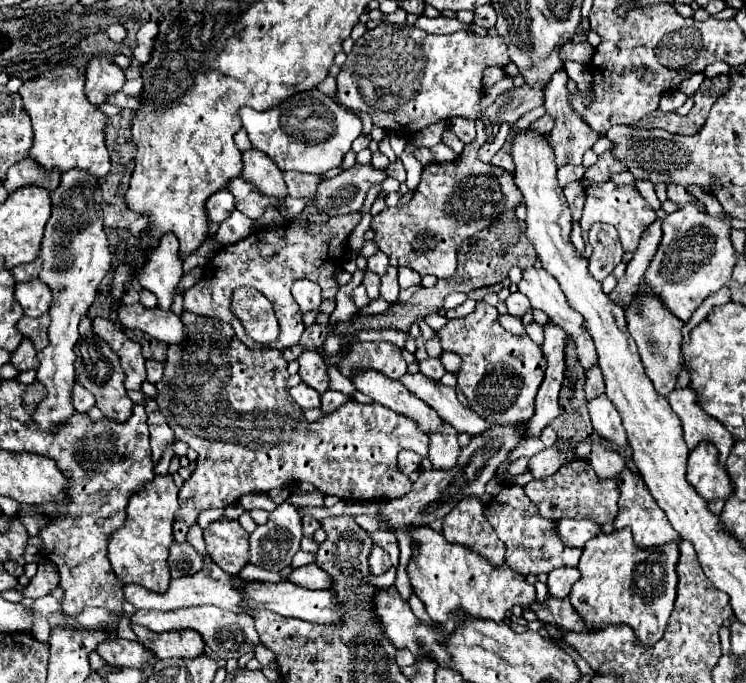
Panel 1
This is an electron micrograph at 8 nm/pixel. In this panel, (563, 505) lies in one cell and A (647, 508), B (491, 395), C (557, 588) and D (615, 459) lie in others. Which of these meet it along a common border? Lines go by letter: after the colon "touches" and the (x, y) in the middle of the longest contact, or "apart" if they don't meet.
A: touches (618, 499)
B: apart
C: apart
D: touches (598, 475)

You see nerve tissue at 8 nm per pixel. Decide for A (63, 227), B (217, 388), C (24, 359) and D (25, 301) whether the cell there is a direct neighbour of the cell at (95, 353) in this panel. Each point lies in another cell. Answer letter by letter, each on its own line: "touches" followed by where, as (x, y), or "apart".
A: touches (74, 349)
B: apart
C: apart
D: apart

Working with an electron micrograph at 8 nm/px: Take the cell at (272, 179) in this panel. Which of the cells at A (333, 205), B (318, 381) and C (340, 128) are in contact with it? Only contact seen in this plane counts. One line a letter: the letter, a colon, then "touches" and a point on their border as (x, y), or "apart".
A: apart
B: apart
C: touches (269, 157)

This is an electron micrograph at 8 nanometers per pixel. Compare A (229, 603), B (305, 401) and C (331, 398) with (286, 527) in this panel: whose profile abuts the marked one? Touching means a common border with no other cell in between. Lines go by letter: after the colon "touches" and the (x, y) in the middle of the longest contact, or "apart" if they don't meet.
A: apart
B: apart
C: apart

